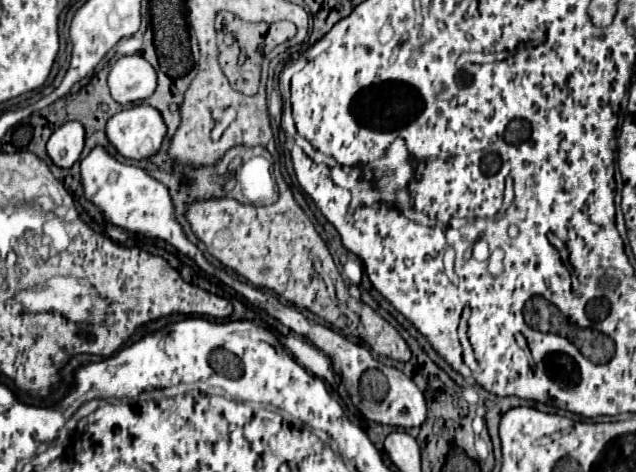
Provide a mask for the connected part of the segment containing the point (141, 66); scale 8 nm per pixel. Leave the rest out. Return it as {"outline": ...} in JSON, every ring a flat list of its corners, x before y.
{"outline":[[141,55,121,57,109,71,111,97,121,105,147,99,157,87,157,75,151,63]]}

